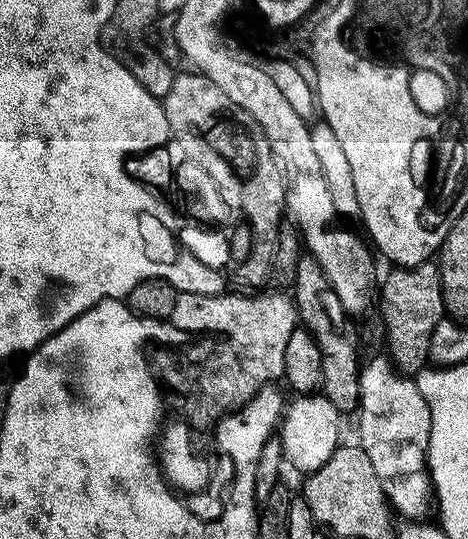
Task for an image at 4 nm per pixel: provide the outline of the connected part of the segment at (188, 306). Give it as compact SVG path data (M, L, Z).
M230 292L222 294L181 294L178 308L174 308L171 325L186 332L190 336L196 334L214 334L228 338L229 349L240 358L244 370L262 384L272 384L283 379L286 366L287 345L290 337L298 329L299 314L295 301L291 298L250 298L248 296L232 296Z

